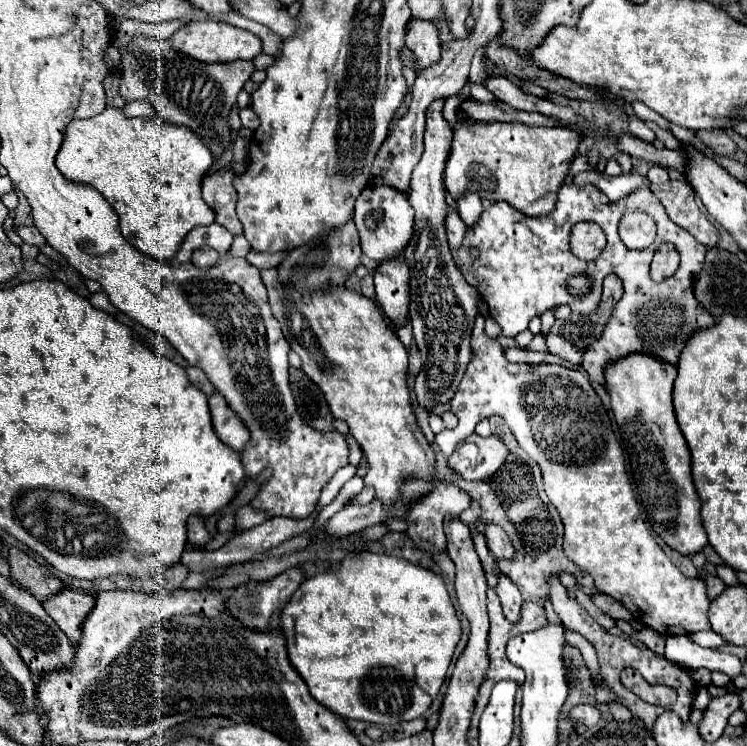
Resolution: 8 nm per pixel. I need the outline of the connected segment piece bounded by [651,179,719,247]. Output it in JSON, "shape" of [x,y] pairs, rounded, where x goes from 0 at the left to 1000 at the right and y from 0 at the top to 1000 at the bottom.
{"shape":[[[914,240],[893,243],[888,248],[871,248],[874,261],[888,272],[896,294],[922,310],[936,326],[957,331],[963,323],[960,304],[938,286],[925,248]]]}

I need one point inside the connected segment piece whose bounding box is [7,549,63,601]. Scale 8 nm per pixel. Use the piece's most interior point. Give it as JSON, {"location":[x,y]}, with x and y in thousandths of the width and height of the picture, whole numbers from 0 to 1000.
{"location":[35,768]}

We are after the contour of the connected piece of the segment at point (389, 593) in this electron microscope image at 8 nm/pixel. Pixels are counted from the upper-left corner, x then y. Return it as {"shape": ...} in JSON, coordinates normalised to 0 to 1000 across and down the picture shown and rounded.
{"shape":[[[481,741],[481,747],[465,747],[451,765],[430,765],[422,773],[406,779],[400,784],[400,790],[392,795],[392,800],[387,803],[387,808],[382,811],[379,822],[376,822],[376,843],[382,849],[384,857],[384,875],[390,883],[390,891],[400,899],[403,910],[411,916],[416,932],[438,950],[443,950],[446,956],[462,961],[462,964],[483,964],[483,966],[494,966],[494,969],[505,969],[505,972],[523,972],[523,969],[534,969],[534,966],[550,966],[556,961],[564,961],[577,940],[582,937],[588,921],[593,918],[598,894],[604,889],[606,873],[614,862],[617,854],[617,832],[609,822],[606,806],[601,800],[598,784],[593,779],[590,771],[566,763],[561,757],[553,757],[542,749],[531,749],[523,744],[505,744],[505,741]]]}

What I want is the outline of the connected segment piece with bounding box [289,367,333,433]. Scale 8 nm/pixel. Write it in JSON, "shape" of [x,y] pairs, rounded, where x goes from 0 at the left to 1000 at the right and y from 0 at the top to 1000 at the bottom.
{"shape":[[[395,492],[387,495],[387,508],[398,540],[398,554],[406,559],[406,564],[430,580],[446,578],[446,559],[427,519],[422,519],[414,505]]]}

